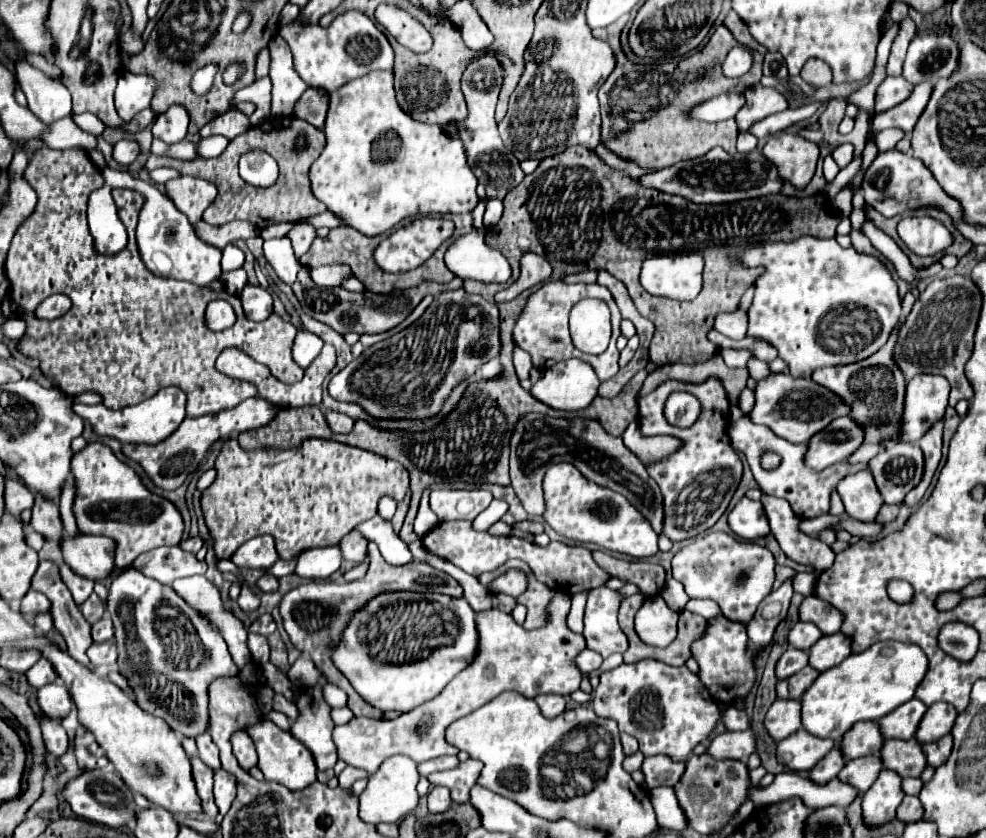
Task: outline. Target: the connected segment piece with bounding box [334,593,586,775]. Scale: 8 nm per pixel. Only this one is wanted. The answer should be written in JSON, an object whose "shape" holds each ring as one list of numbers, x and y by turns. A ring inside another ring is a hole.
{"shape":[[556,593,548,605,548,611,550,611,550,623,534,631,526,631,514,621,512,615,502,613,498,609,480,611,476,615,480,645,472,665,466,667,460,675,456,675,444,687,444,691,436,695,432,701,422,703,420,707,400,715,398,719,376,721,368,717,354,717,350,721,352,727,346,733,344,733,344,725,334,727,334,743,338,747,338,757,348,765,364,769,372,775,378,771,382,761,386,761,392,755,408,755,416,763,442,757,442,755,458,755,458,749,446,743,444,739,446,727,452,721,492,701,500,693,518,691,524,697,536,697,540,693,570,695,572,691,576,691,580,687,582,673,574,665,574,659,580,651,586,649,586,643,582,635,572,633,566,625,566,617,570,611,570,595],[508,683,516,683,516,685,508,685]]}

